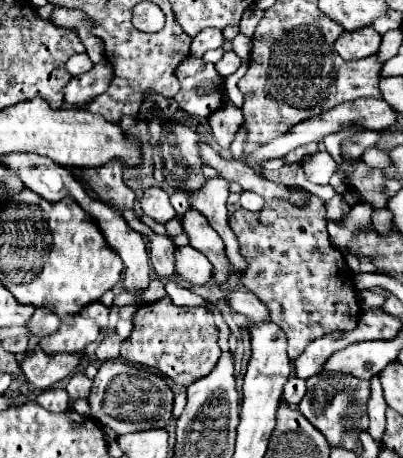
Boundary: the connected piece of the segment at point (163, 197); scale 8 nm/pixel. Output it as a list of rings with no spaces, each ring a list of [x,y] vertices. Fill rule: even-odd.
[[[158,187],[146,189],[140,199],[140,205],[142,205],[144,215],[152,217],[156,223],[168,223],[170,219],[176,217],[176,211],[170,205],[168,193],[164,189],[158,189]]]

